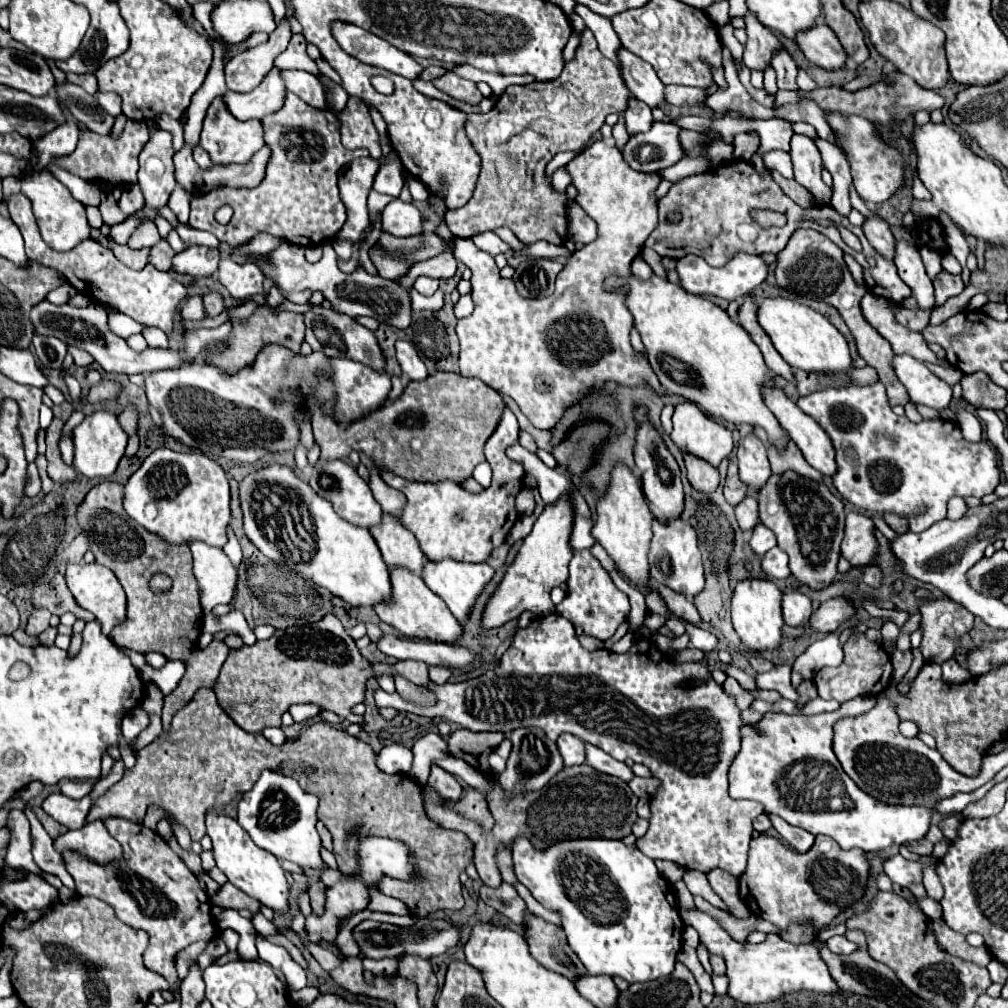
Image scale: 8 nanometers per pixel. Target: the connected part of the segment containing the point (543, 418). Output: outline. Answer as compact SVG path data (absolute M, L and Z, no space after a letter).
M595 142L581 154L577 154L565 170L573 178L577 188L575 202L585 210L599 224L599 236L595 242L577 250L565 264L565 268L557 276L557 288L549 298L541 300L527 300L521 298L515 290L513 280L505 280L499 276L499 268L493 256L481 252L469 238L455 240L455 258L461 260L467 268L471 268L471 296L475 302L475 310L471 316L461 318L457 322L457 336L459 336L459 368L463 376L481 378L493 390L503 396L513 398L521 412L529 418L535 428L549 430L559 420L561 412L577 402L589 386L603 386L605 382L613 380L621 386L637 388L641 384L649 386L659 396L665 396L661 382L657 382L657 374L649 366L649 360L643 352L635 352L629 342L629 332L633 328L633 316L625 306L627 286L605 290L605 280L611 276L629 278L631 262L641 252L643 242L657 226L657 198L655 188L661 182L657 174L643 174L633 170L621 156L615 146L607 146L603 142Z

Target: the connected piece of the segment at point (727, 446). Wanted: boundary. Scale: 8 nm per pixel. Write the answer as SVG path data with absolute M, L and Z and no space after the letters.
M691 402L675 406L671 440L683 452L705 460L715 468L733 450L731 430L713 422Z

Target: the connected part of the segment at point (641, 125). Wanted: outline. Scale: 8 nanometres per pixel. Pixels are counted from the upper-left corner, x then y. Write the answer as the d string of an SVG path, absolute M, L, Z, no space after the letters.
M633 96L629 98L629 106L625 110L625 126L629 134L645 132L653 124L652 109L643 102L637 102Z

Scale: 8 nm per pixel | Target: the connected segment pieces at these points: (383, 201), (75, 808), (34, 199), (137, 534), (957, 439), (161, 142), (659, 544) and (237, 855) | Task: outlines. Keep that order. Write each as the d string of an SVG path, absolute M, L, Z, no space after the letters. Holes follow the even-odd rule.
M371 190L371 194L369 194L369 214L371 214L371 218L373 218L373 214L381 212L391 200L393 200L391 196L383 196L383 194Z
M55 792L55 794L47 796L47 800L43 802L43 810L51 818L55 818L59 824L63 824L65 828L75 830L85 824L91 804L93 804L93 800L89 796L85 796L81 800L71 800L65 794Z
M47 168L35 170L33 174L21 178L21 192L27 194L27 198L33 204L33 214L37 218L41 236L47 246L51 246L53 250L71 250L73 246L77 246L79 240L89 238L85 206L79 200L75 200L69 188L63 182L59 182Z
M101 482L93 486L91 492L83 498L77 508L77 524L91 538L89 548L95 554L95 562L111 568L119 578L125 594L129 596L129 618L111 630L111 640L119 646L127 646L137 652L161 652L169 660L185 660L187 672L177 684L177 688L165 696L163 704L163 732L169 732L173 714L189 704L189 698L197 694L201 686L213 690L219 676L219 668L227 658L223 646L213 644L213 648L197 650L199 622L201 622L201 604L199 604L199 586L191 572L191 550L189 546L169 548L155 534L149 534L141 524L133 522L123 510L123 486L115 482ZM155 574L167 574L173 580L169 592L155 594L149 588L149 580Z
M881 382L873 386L847 386L847 388L827 388L813 392L797 400L797 406L809 414L819 426L829 434L837 450L837 474L833 476L833 486L851 502L855 508L871 514L893 512L907 520L911 532L923 532L931 524L945 518L945 506L951 496L985 496L995 490L1001 480L1001 470L997 466L997 454L989 442L971 444L963 438L959 426L947 420L923 420L919 424L897 416L885 396Z
M151 128L151 138L139 154L139 188L145 198L145 208L159 209L167 205L175 188L175 166L172 135L159 128Z
M681 518L667 522L667 524L661 524L657 520L653 522L653 540L651 540L651 550L649 550L649 562L651 562L651 578L669 586L671 590L675 590L691 600L703 590L705 576L703 576L701 552L697 548L697 534Z
M211 812L211 814L207 814L205 824L207 824L207 834L213 840L217 868L229 878L229 882L233 886L237 886L239 890L243 890L245 894L249 894L251 898L259 900L263 906L271 908L275 914L287 914L289 912L289 902L287 902L289 900L289 882L287 882L285 870L281 868L277 858L273 854L269 854L267 850L253 846L253 840L249 838L249 834L245 834L245 830L241 830L241 826L237 826L237 820L229 818L225 814Z

